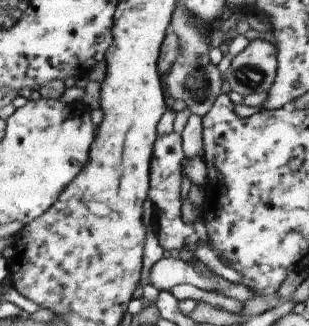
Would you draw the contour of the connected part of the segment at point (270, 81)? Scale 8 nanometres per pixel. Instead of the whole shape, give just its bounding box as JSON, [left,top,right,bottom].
[227,39,279,96]

